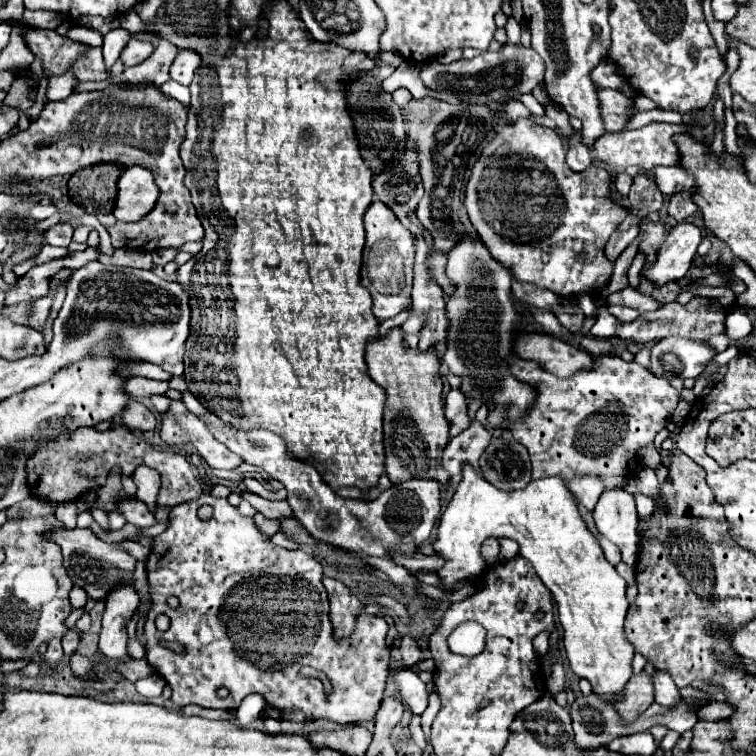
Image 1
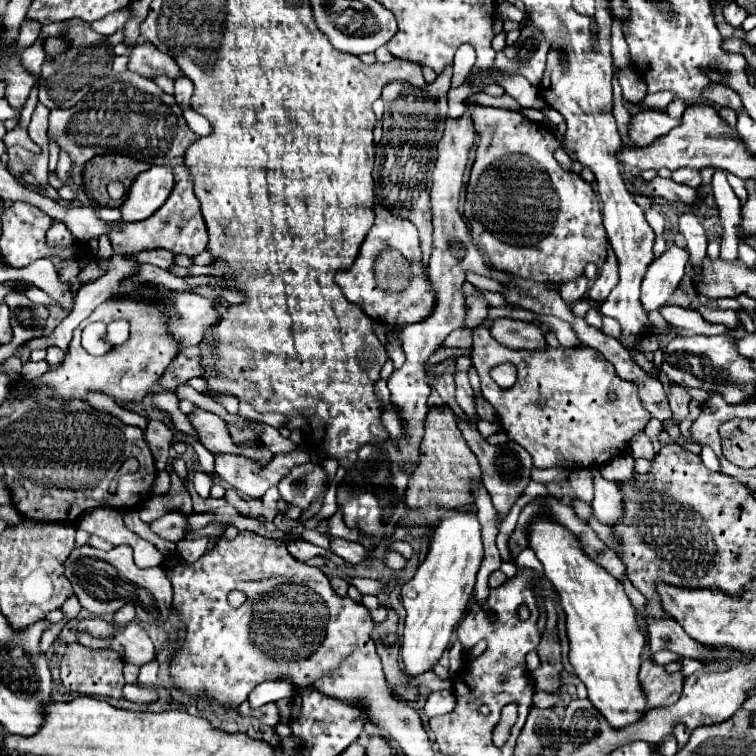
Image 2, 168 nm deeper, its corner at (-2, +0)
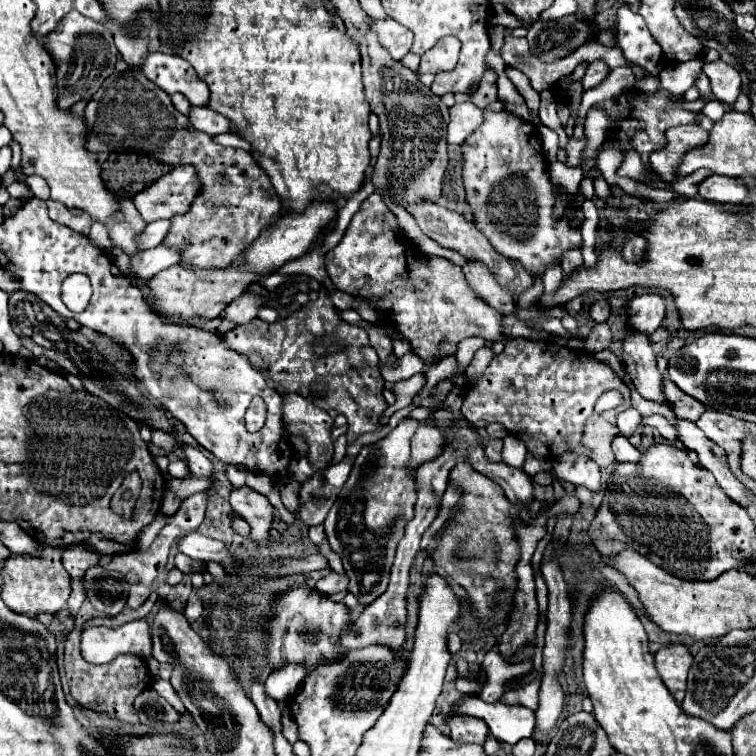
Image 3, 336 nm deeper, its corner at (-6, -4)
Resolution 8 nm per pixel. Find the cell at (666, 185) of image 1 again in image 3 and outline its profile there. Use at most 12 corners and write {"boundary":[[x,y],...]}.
{"boundary":[[710,175],[698,197],[716,203],[744,203],[742,179]]}

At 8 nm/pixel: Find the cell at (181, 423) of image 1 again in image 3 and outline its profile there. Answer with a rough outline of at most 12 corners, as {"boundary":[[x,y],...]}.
{"boundary":[[232,487],[230,505],[264,541],[274,507],[252,487]]}

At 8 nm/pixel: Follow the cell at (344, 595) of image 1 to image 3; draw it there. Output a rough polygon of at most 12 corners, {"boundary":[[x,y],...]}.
{"boundary":[[330,571],[316,583],[322,593],[346,591],[348,579]]}

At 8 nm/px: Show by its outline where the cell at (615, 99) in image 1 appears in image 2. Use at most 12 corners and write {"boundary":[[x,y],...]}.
{"boundary":[[666,113],[632,117],[630,139],[648,147],[678,125]]}

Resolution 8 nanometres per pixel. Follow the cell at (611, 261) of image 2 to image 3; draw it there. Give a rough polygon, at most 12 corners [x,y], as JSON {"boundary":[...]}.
{"boundary":[[606,299],[590,307],[594,321],[606,321],[610,317],[610,305]]}

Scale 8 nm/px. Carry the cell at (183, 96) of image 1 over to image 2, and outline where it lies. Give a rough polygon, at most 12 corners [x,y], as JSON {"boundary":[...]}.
{"boundary":[[192,108],[183,115],[190,129],[203,137],[212,128],[205,117],[194,117]]}

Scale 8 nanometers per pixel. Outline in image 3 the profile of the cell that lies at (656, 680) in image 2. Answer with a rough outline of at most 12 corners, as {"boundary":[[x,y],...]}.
{"boundary":[[686,647],[660,649],[656,669],[682,703],[692,655]]}

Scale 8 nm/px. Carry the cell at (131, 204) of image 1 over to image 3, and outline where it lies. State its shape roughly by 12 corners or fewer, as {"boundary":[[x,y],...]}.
{"boundary":[[180,165],[132,201],[144,223],[186,213],[200,181]]}

